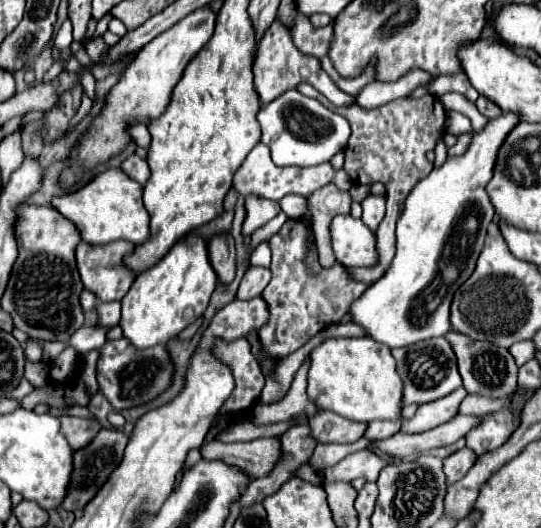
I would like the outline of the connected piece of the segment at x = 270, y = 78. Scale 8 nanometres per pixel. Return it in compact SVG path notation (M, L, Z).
M274 19L274 25L270 25L270 29L266 29L266 37L262 37L262 41L258 43L258 53L254 57L254 81L256 81L256 89L258 89L262 103L276 99L278 95L282 95L288 89L296 89L296 85L302 81L314 85L336 107L346 107L356 101L354 95L344 93L338 85L334 85L330 75L320 67L318 59L300 53L300 49L292 41L292 27L286 27L280 19Z

